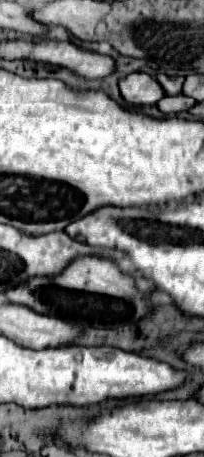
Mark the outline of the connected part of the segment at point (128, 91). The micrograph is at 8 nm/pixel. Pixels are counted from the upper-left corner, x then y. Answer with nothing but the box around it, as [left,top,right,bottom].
[119,72,165,104]

